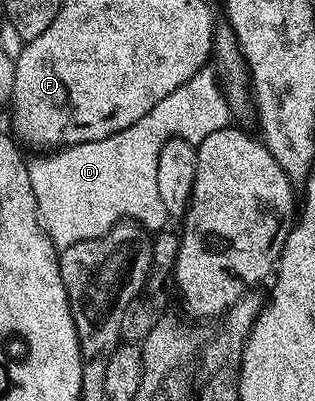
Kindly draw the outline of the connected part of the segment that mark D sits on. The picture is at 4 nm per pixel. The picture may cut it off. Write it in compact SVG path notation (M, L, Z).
M214 66L201 68L185 85L173 89L165 101L157 101L141 121L133 121L129 129L121 129L121 133L113 133L104 139L78 143L72 147L60 147L50 154L39 153L34 160L28 162L29 185L33 185L33 197L37 201L39 222L47 231L56 249L69 245L77 245L77 241L89 241L109 233L113 225L124 221L134 221L151 233L158 233L168 226L169 216L165 204L161 201L161 193L157 193L157 157L161 145L170 139L184 139L198 145L209 137L209 133L217 133L217 129L228 126L232 122L233 108L227 103L227 96L219 82Z

